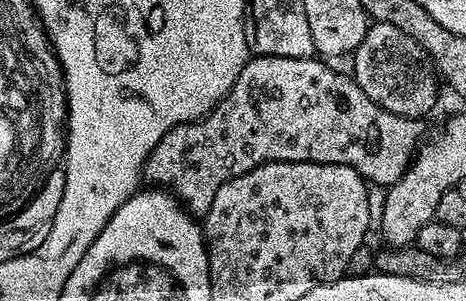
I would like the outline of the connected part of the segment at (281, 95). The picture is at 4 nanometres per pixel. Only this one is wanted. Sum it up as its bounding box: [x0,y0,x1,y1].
[143,55,422,218]

